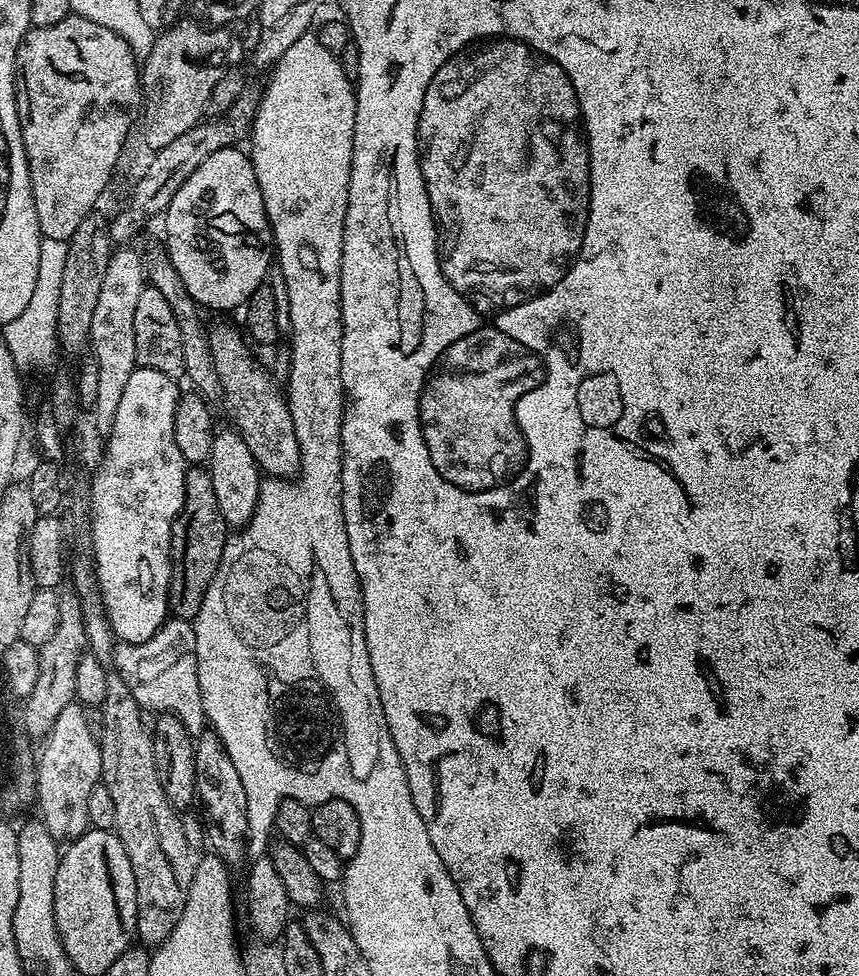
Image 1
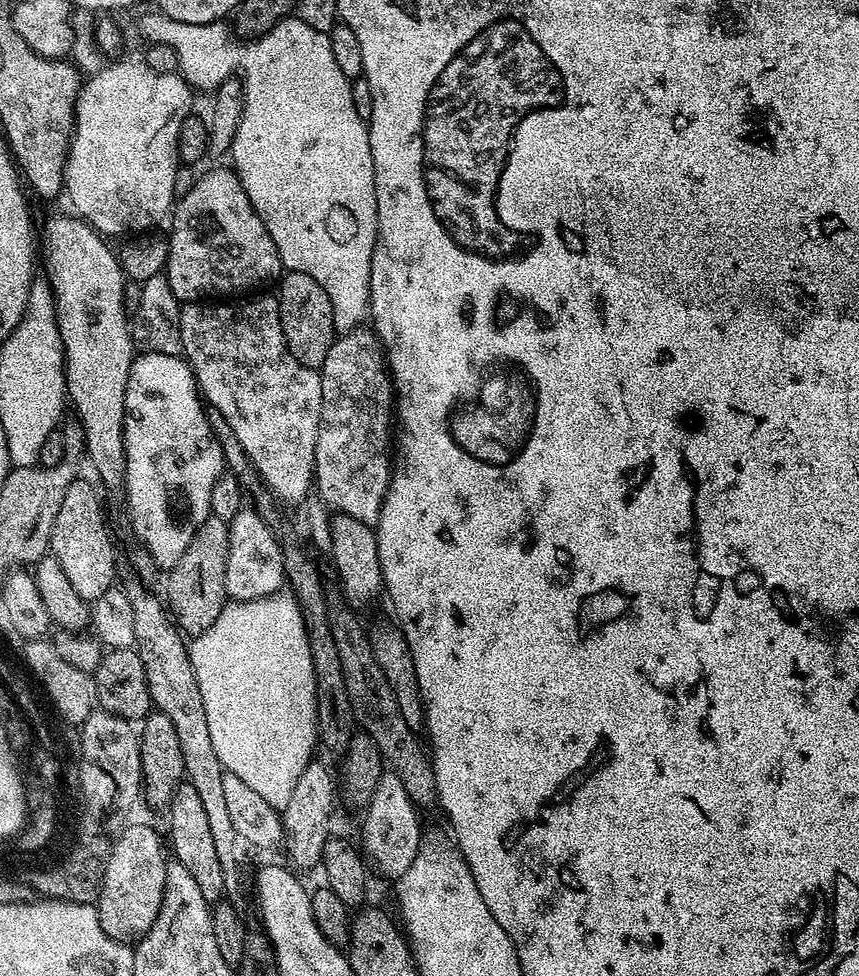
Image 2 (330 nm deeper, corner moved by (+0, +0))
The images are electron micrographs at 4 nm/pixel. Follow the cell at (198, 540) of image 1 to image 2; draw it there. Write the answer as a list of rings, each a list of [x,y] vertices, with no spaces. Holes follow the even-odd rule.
[[[209,514],[206,522],[194,530],[194,538],[190,538],[190,546],[178,558],[176,565],[167,573],[168,598],[166,607],[176,628],[185,637],[201,636],[222,614],[224,605],[229,599],[226,590],[226,562],[230,558],[230,534],[228,521]]]

